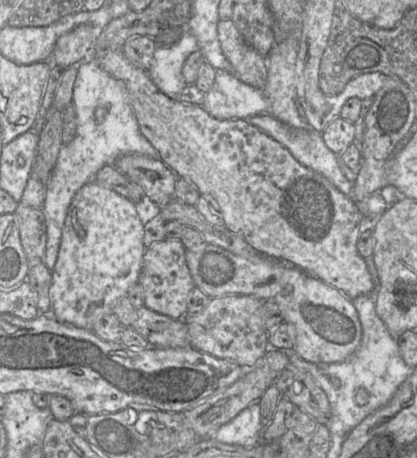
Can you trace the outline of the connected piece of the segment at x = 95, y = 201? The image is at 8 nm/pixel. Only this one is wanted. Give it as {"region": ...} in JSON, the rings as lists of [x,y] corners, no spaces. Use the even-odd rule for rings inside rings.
{"region":[[[91,181],[80,188],[69,207],[61,237],[58,257],[52,271],[49,289],[50,312],[62,323],[92,330],[104,315],[113,313],[117,301],[127,296],[129,289],[139,281],[143,255],[144,224],[136,204],[113,190]]]}

